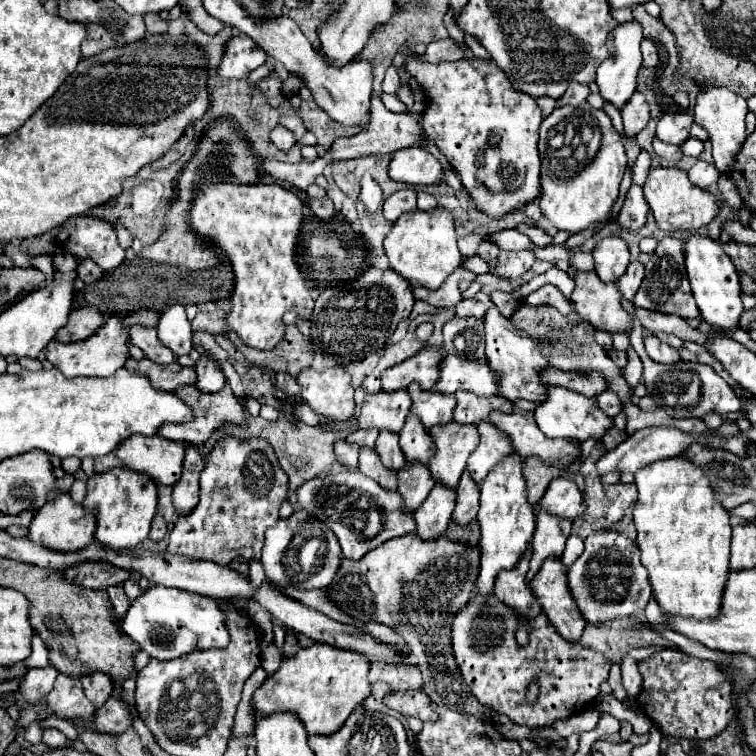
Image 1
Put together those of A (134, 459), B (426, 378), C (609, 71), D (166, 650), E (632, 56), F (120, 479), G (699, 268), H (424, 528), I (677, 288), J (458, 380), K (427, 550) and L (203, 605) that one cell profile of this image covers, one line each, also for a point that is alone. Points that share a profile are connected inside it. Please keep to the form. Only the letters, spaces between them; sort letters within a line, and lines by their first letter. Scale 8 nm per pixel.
A
B
C E
D L
F
G
H
I
J
K

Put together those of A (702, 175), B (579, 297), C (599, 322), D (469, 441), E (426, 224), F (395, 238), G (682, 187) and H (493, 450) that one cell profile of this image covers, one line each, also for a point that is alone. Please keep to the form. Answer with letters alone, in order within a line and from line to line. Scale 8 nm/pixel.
A
B C
D
E F
G
H

